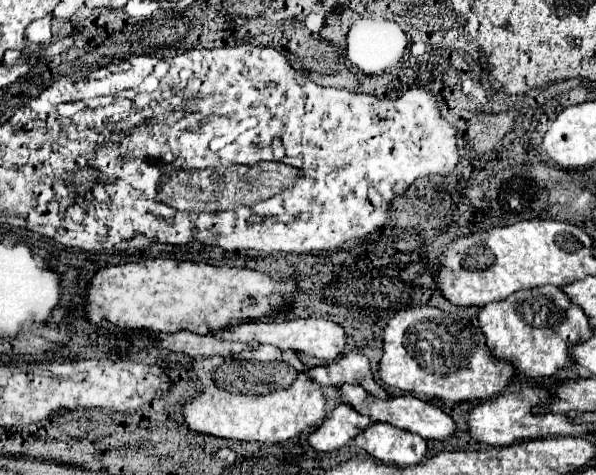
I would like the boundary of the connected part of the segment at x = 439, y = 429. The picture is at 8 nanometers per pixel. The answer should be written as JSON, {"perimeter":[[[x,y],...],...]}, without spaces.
{"perimeter":[[[350,385],[350,387],[340,387],[342,391],[342,401],[344,403],[350,403],[356,407],[356,411],[360,411],[362,415],[368,415],[370,419],[374,421],[384,421],[384,423],[390,423],[394,427],[400,427],[400,429],[406,429],[406,431],[412,431],[424,439],[448,439],[456,433],[456,421],[446,413],[442,411],[438,405],[434,403],[428,403],[428,401],[422,401],[414,395],[402,395],[402,397],[390,397],[388,401],[382,401],[370,393],[366,393],[364,387],[358,387],[358,385]]]}

